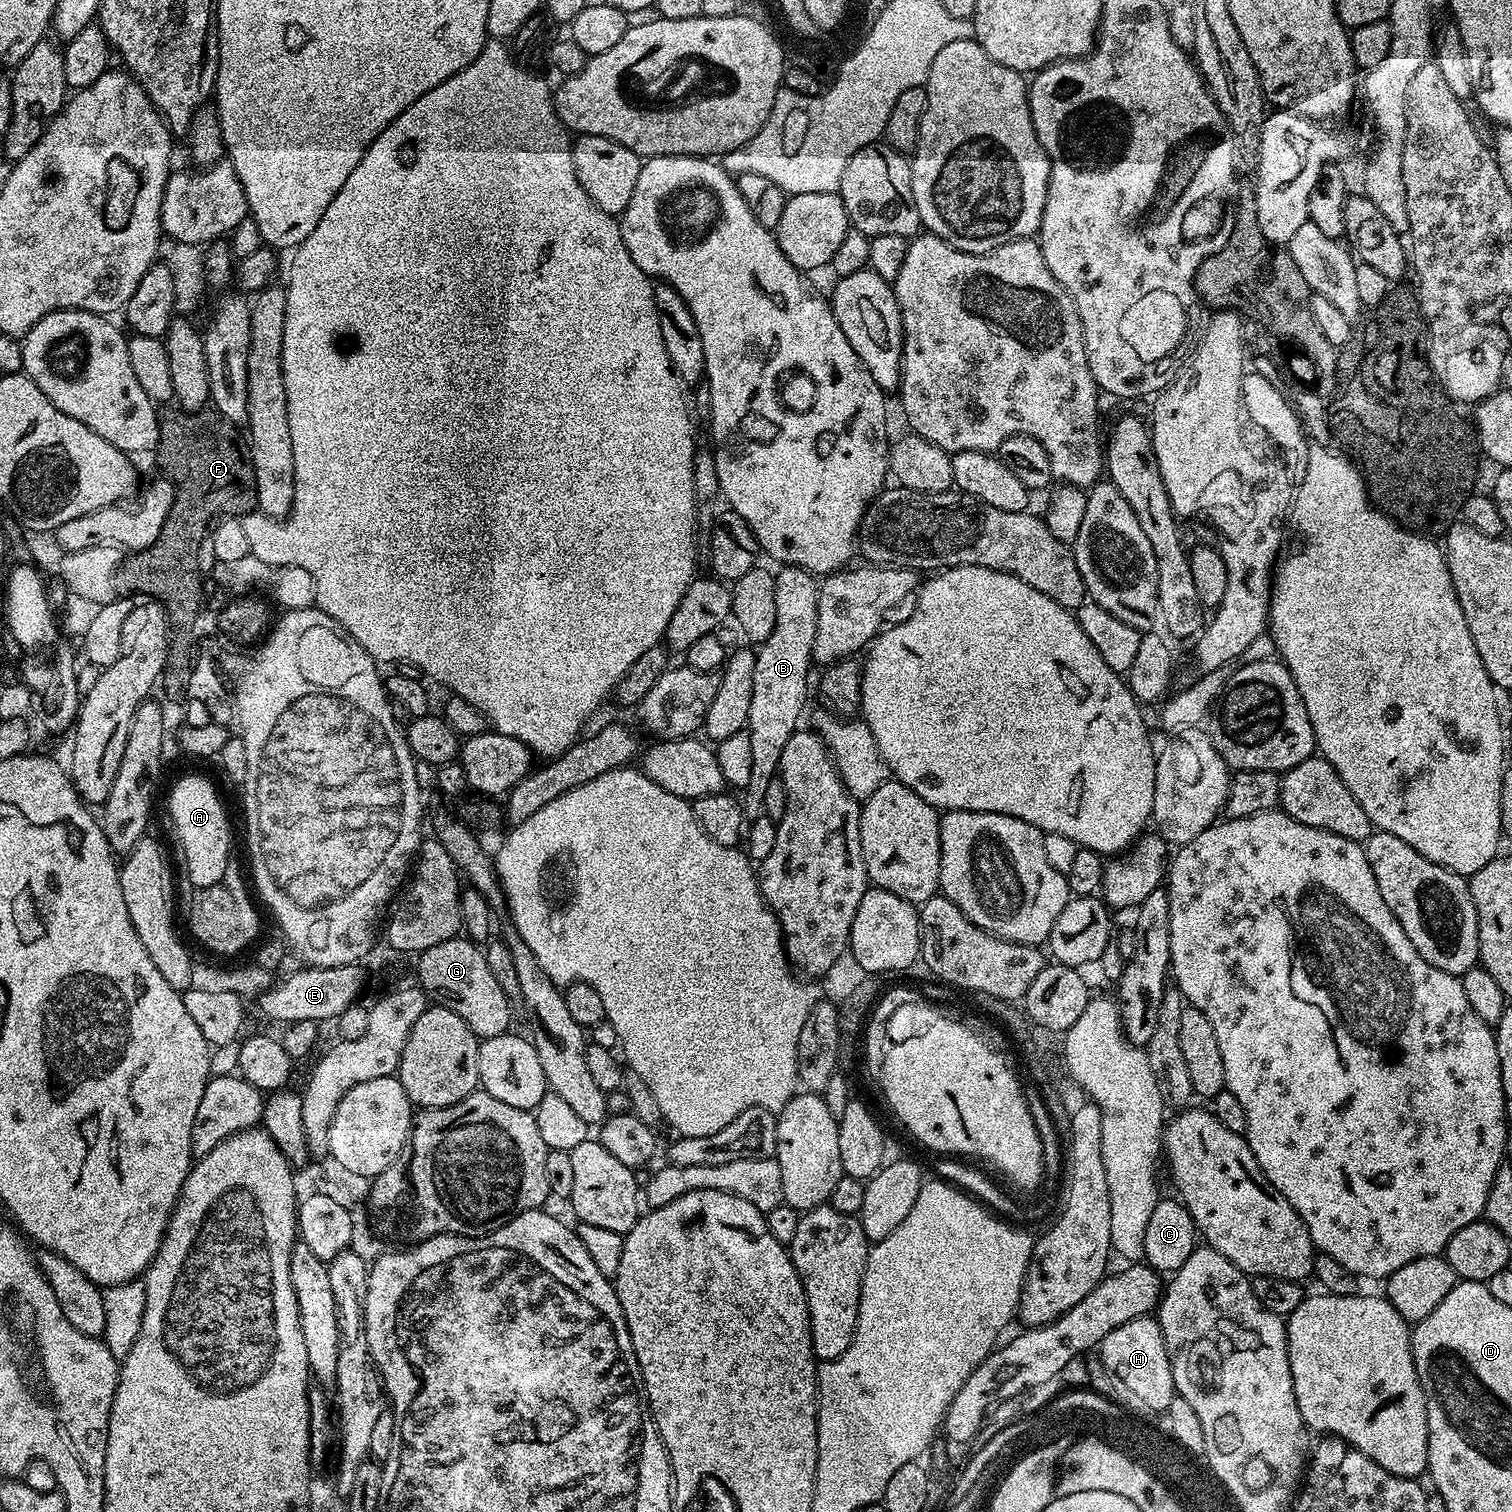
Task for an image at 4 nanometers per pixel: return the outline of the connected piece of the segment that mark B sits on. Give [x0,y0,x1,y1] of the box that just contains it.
[742,567,818,821]

